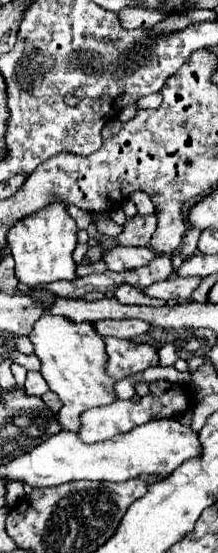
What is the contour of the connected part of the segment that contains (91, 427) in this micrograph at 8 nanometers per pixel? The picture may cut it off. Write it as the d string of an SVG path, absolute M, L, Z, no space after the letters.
M159 380L159 382L151 382L149 388L151 388L151 392L147 396L143 396L139 402L115 402L111 406L87 410L87 414L83 414L83 426L81 426L81 430L77 434L87 444L109 440L109 438L113 438L117 434L125 434L125 432L133 430L135 426L141 426L141 424L145 424L149 420L155 420L155 418L175 418L179 412L187 410L189 404L191 404L189 392L183 386L177 386L173 382Z

